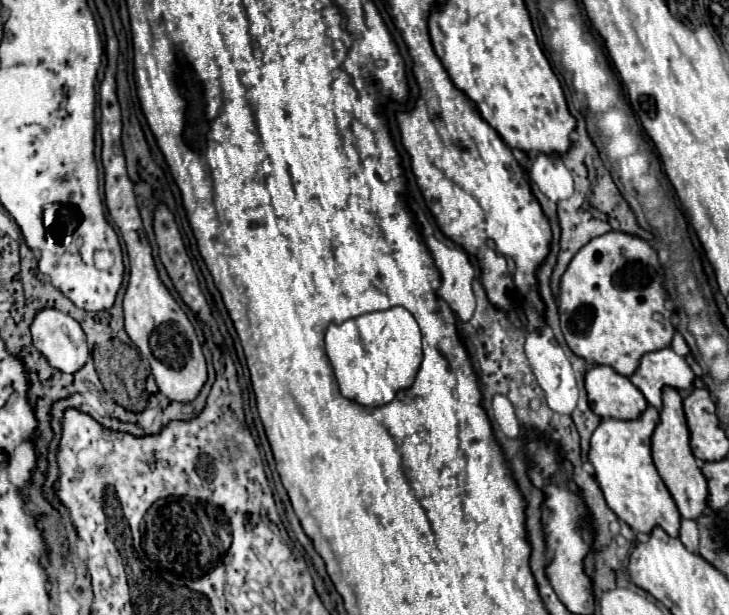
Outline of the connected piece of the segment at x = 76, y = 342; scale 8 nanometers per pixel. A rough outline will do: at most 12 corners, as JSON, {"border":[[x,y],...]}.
{"border":[[59,309],[31,321],[33,347],[63,373],[89,349],[81,325]]}

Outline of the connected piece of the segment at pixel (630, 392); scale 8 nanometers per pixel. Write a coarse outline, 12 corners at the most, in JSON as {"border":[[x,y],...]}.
{"border":[[613,367],[589,369],[593,411],[631,421],[649,405]]}

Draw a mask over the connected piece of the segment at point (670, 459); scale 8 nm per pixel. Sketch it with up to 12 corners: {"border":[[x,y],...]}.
{"border":[[663,389],[653,461],[683,519],[707,509],[683,399]]}

